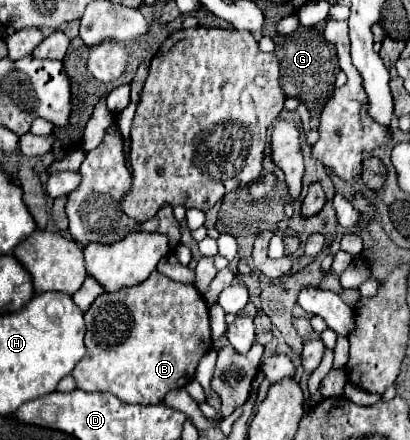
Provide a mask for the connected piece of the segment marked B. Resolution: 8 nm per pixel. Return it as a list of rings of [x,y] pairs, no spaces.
[[[153,272],[141,284],[101,294],[85,312],[85,326],[87,354],[77,362],[77,366],[71,372],[71,376],[77,382],[77,388],[85,392],[111,392],[127,404],[159,404],[163,402],[169,390],[185,388],[193,380],[199,360],[213,346],[209,328],[209,306],[199,294],[199,290],[193,284],[175,282],[159,272]]]

